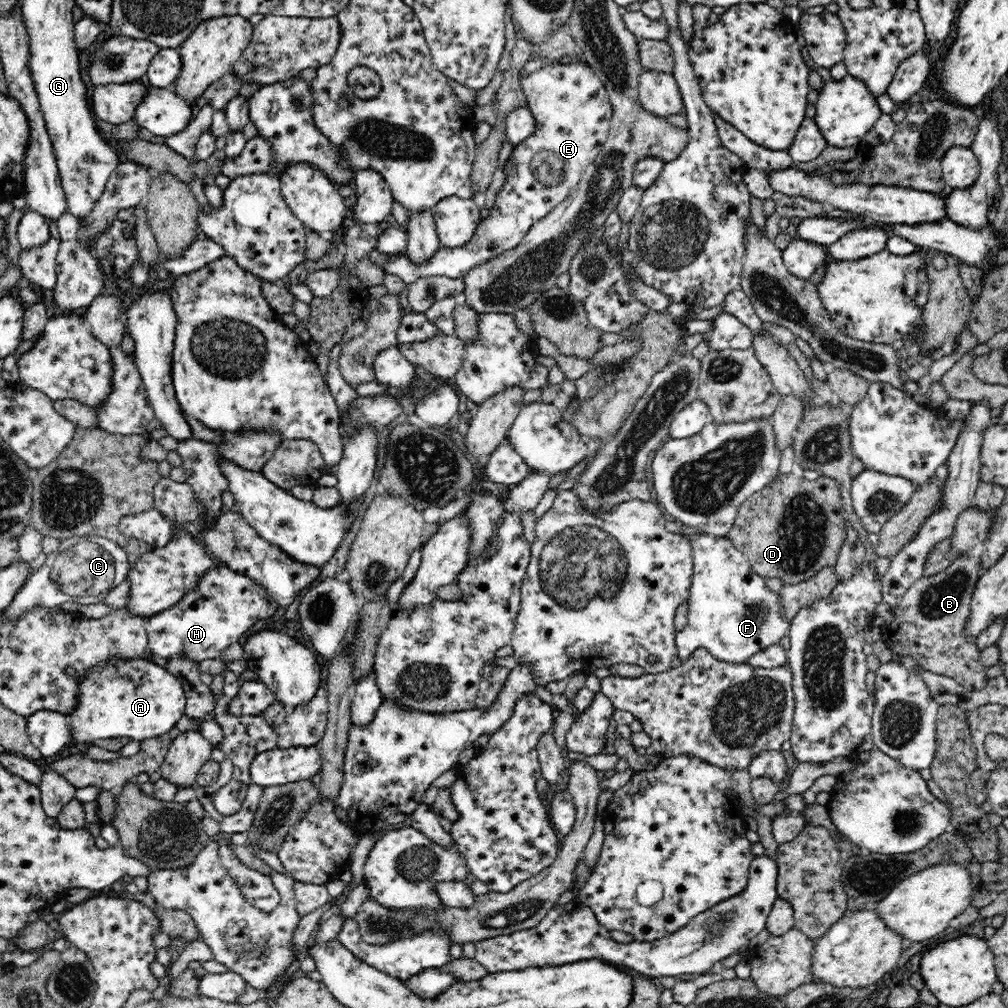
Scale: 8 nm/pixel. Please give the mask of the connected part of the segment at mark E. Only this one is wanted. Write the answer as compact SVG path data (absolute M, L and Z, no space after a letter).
M584 62L535 68L532 74L520 80L520 83L528 98L528 108L536 116L539 126L534 136L513 148L512 152L515 152L513 162L517 165L517 172L512 177L506 177L504 186L490 211L490 216L480 221L474 237L464 246L456 248L442 246L430 258L419 263L410 259L406 254L387 255L377 248L369 252L367 257L386 274L398 276L406 285L428 276L461 278L475 266L484 264L520 244L520 240L523 240L526 232L532 228L532 224L552 212L552 209L558 206L576 188L577 184L580 184L582 172L596 161L600 148L606 143L611 132L612 106L608 101L604 85L601 80L598 80L592 67Z

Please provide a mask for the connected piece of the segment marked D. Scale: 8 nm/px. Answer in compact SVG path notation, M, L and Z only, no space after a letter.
M780 473L766 487L761 488L740 506L734 526L727 535L762 577L781 578L786 585L808 581L821 568L835 565L846 542L844 500L840 499L841 485L832 477L822 475L809 480L793 473Z

